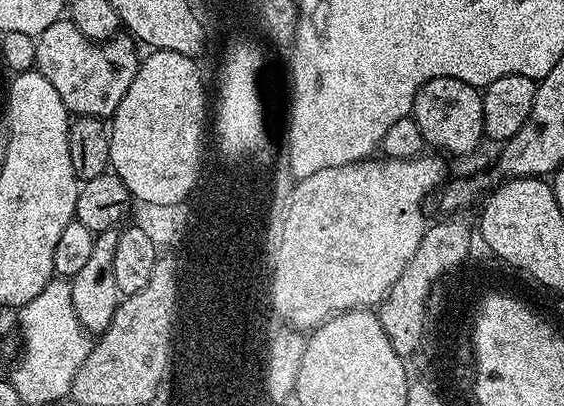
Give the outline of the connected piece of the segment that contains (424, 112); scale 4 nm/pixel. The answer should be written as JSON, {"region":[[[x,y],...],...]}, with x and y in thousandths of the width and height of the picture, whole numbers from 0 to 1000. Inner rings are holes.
{"region":[[[801,192],[761,197],[739,227],[727,288],[734,291],[739,315],[746,315],[752,352],[787,382],[835,379],[848,365],[849,347],[858,347],[860,340],[856,234],[851,214],[824,207],[824,197]]]}

